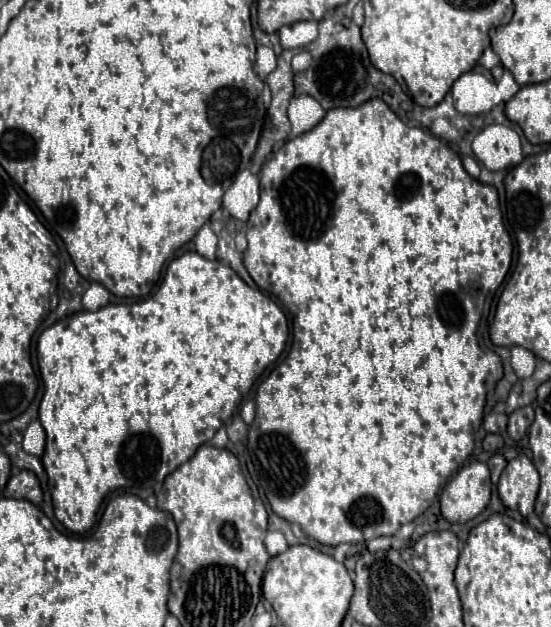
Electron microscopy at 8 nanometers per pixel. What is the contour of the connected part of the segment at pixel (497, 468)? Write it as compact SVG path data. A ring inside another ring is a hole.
M495 454L490 458L488 466L491 473L491 481L494 485L498 483L499 477L501 476L506 464L507 462L505 458L499 454Z

